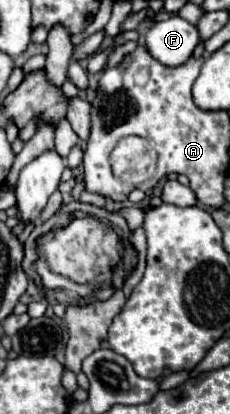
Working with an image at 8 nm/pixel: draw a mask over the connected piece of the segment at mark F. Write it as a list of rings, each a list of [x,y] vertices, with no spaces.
[[[180,16],[156,22],[146,36],[148,52],[164,66],[184,64],[198,44],[200,36],[196,26],[182,20]]]

